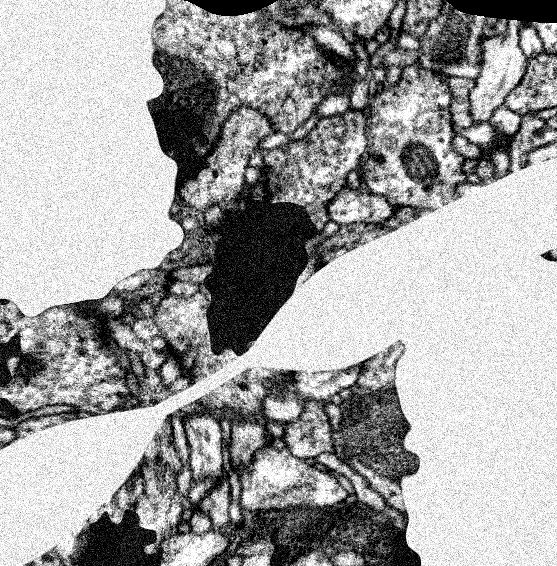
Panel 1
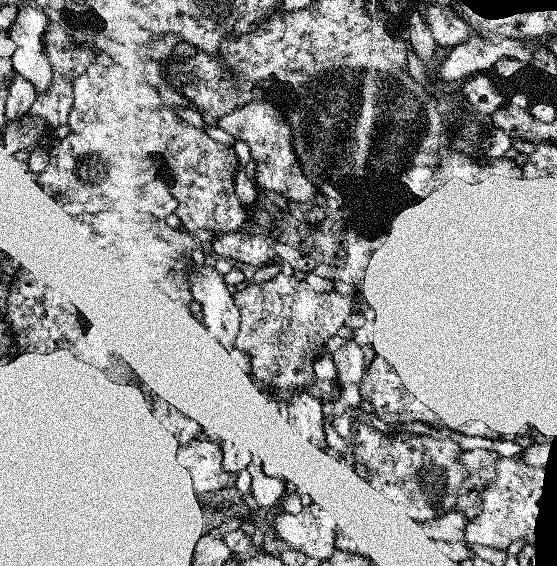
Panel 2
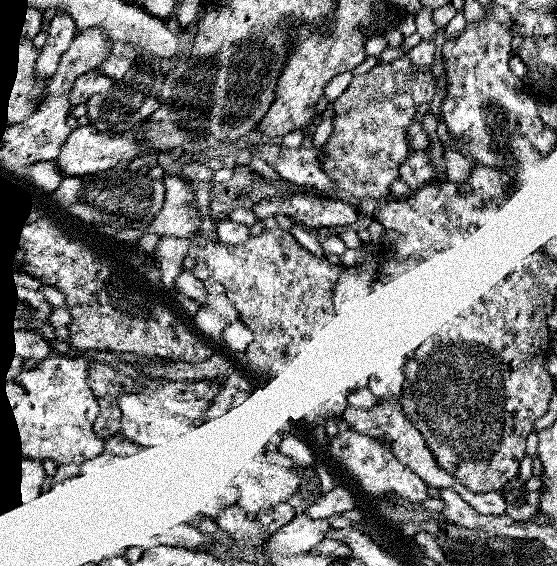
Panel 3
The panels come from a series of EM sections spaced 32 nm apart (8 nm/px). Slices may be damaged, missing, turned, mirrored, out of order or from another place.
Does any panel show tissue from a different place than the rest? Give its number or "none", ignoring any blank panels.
none

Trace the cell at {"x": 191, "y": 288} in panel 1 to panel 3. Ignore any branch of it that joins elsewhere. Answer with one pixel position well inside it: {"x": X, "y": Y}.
{"x": 227, "y": 232}

